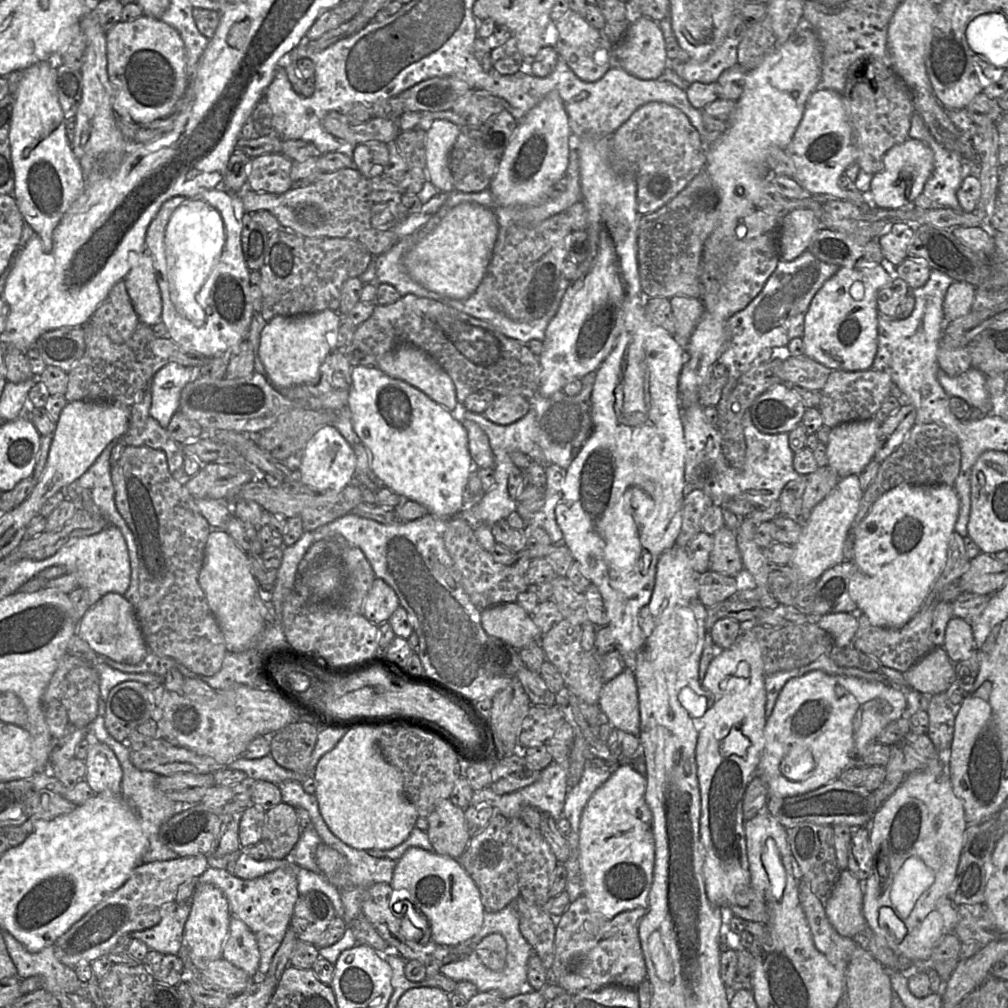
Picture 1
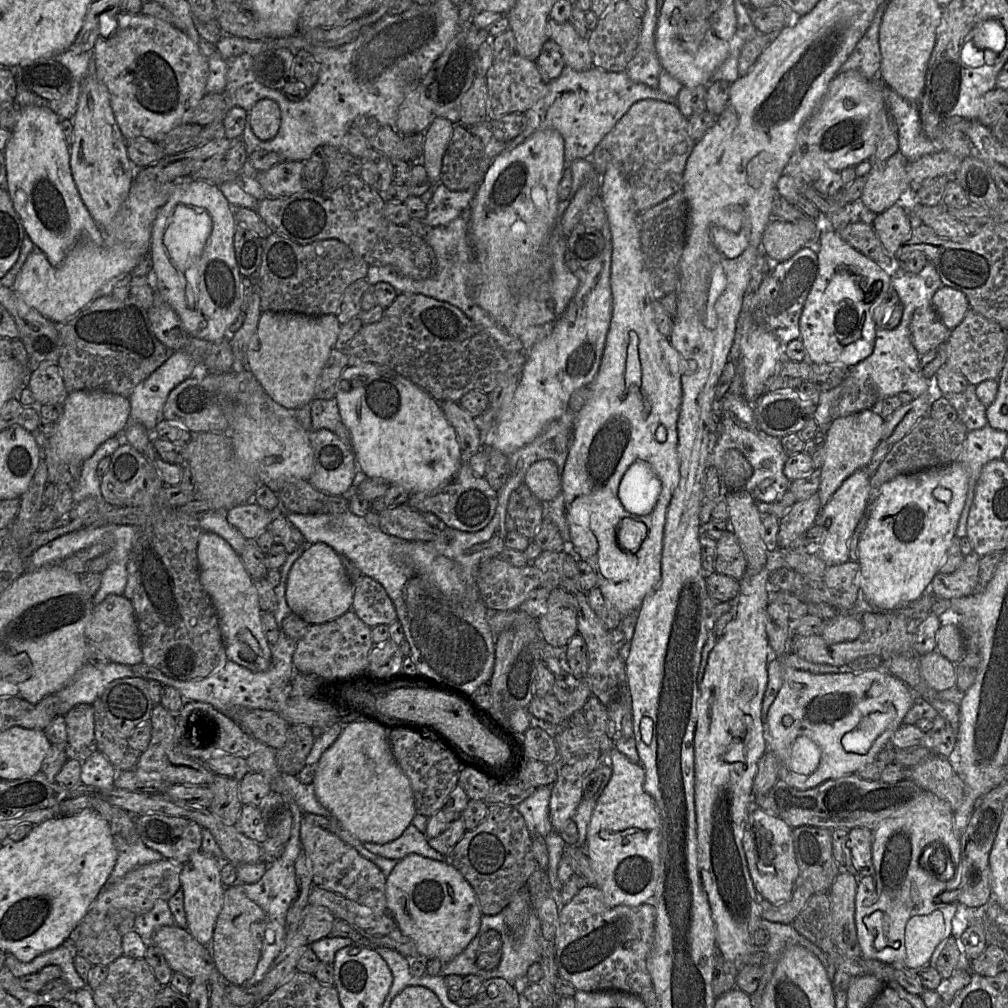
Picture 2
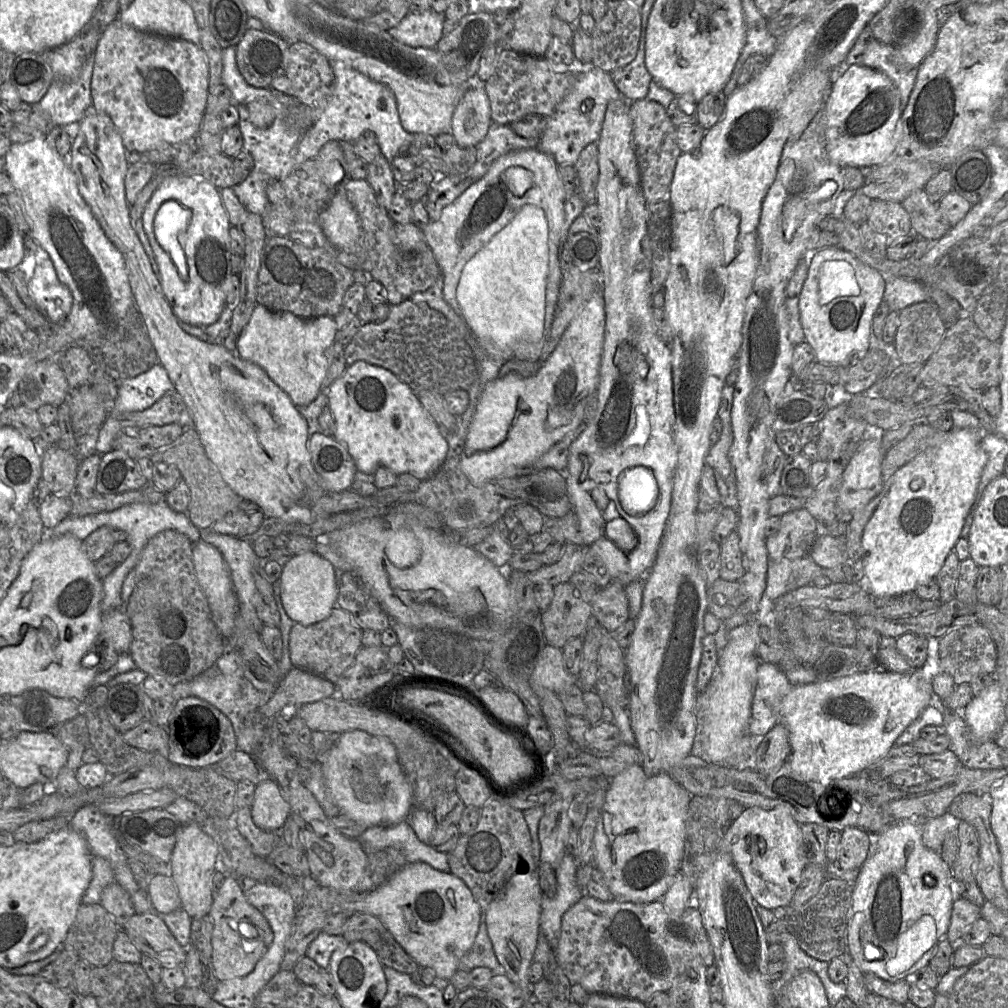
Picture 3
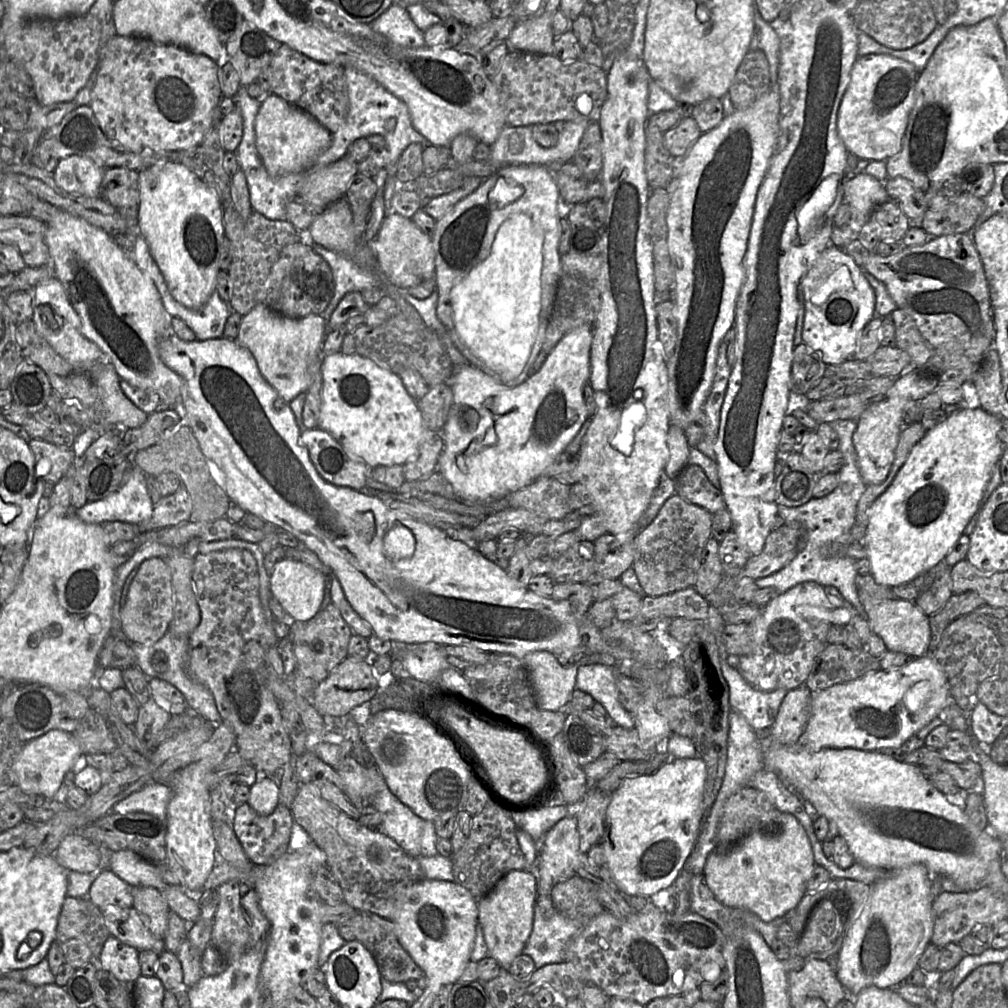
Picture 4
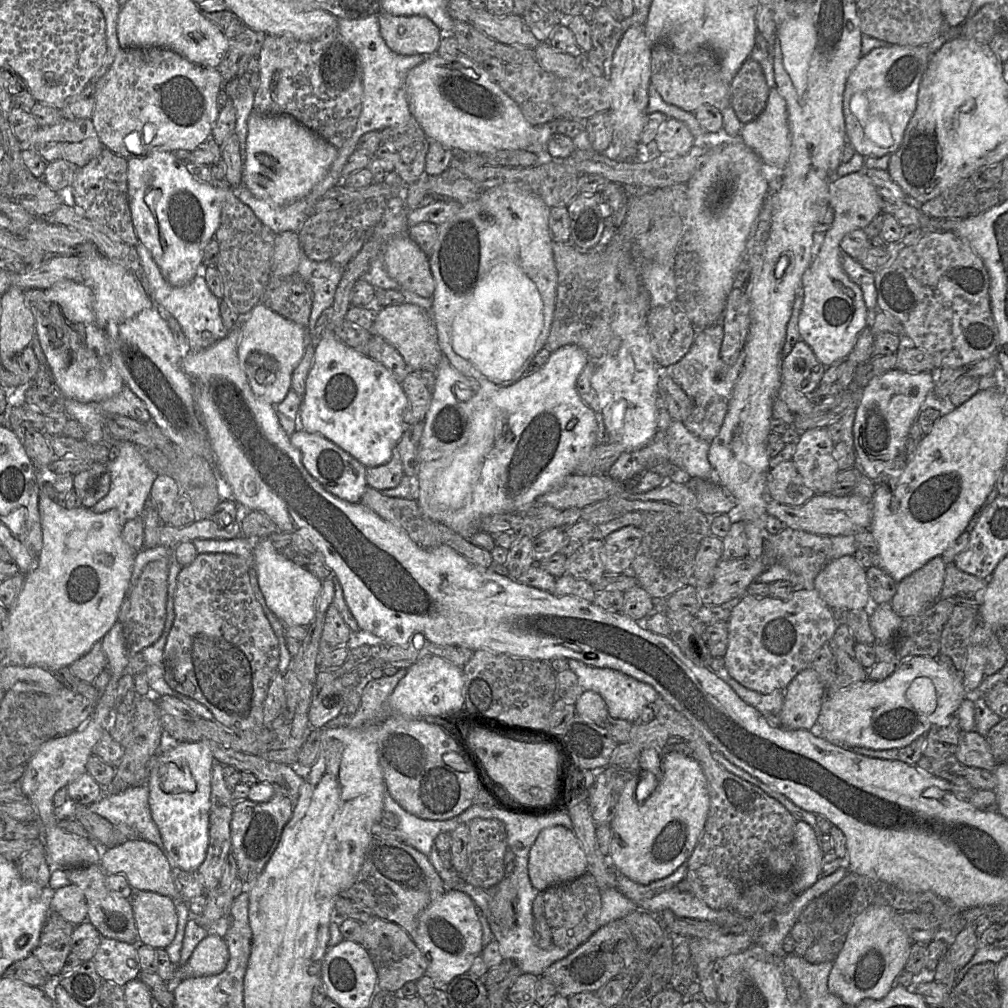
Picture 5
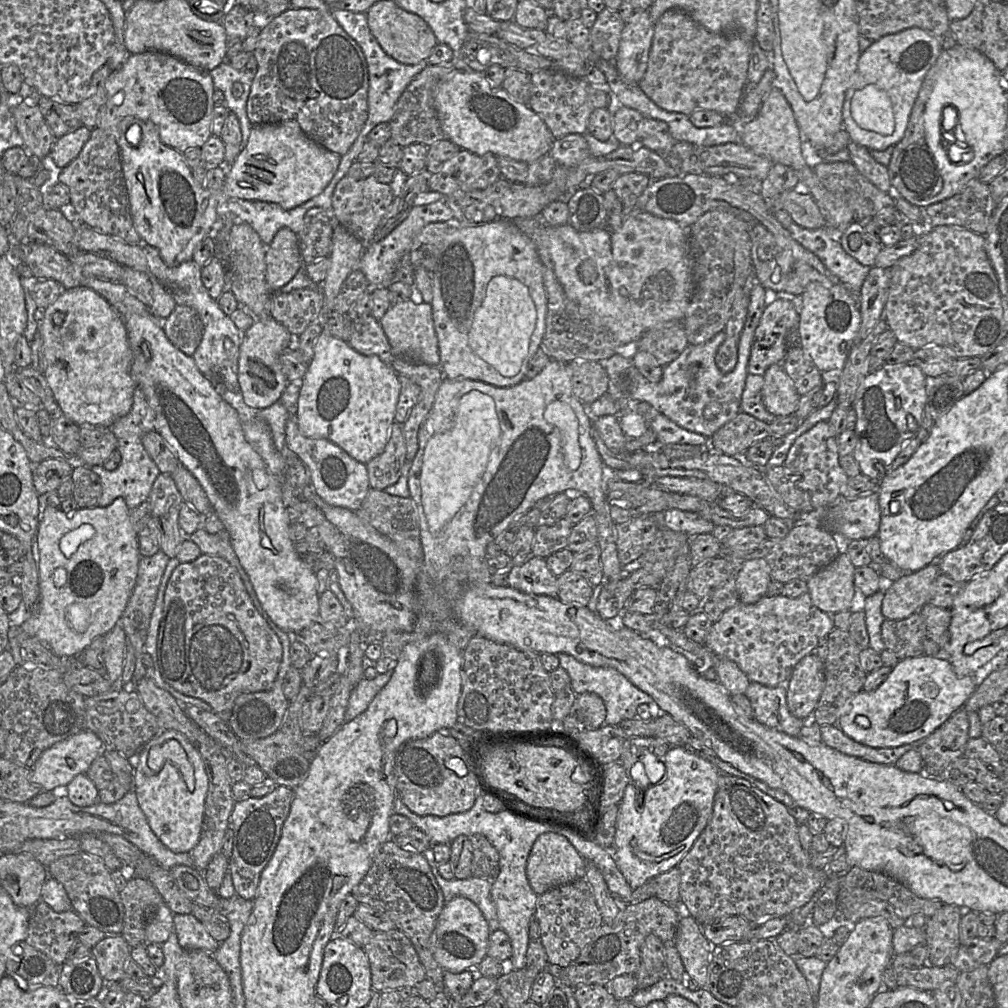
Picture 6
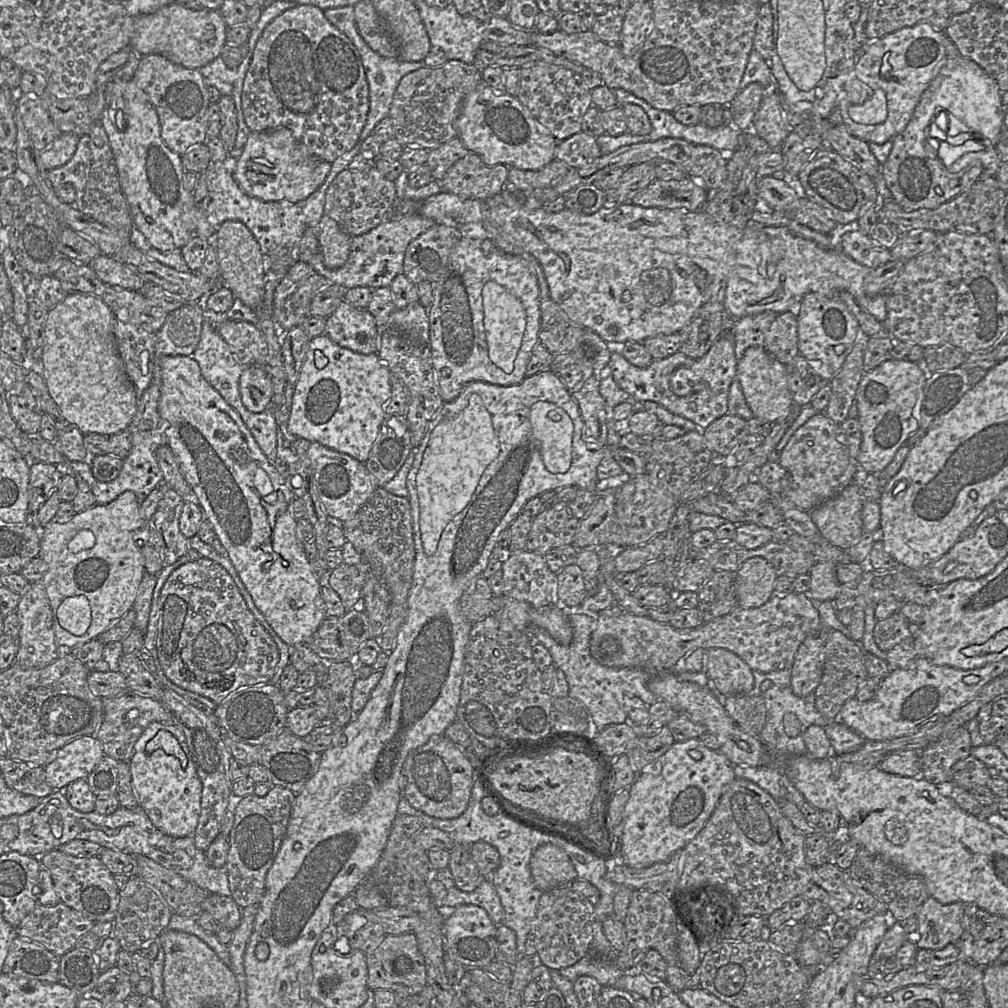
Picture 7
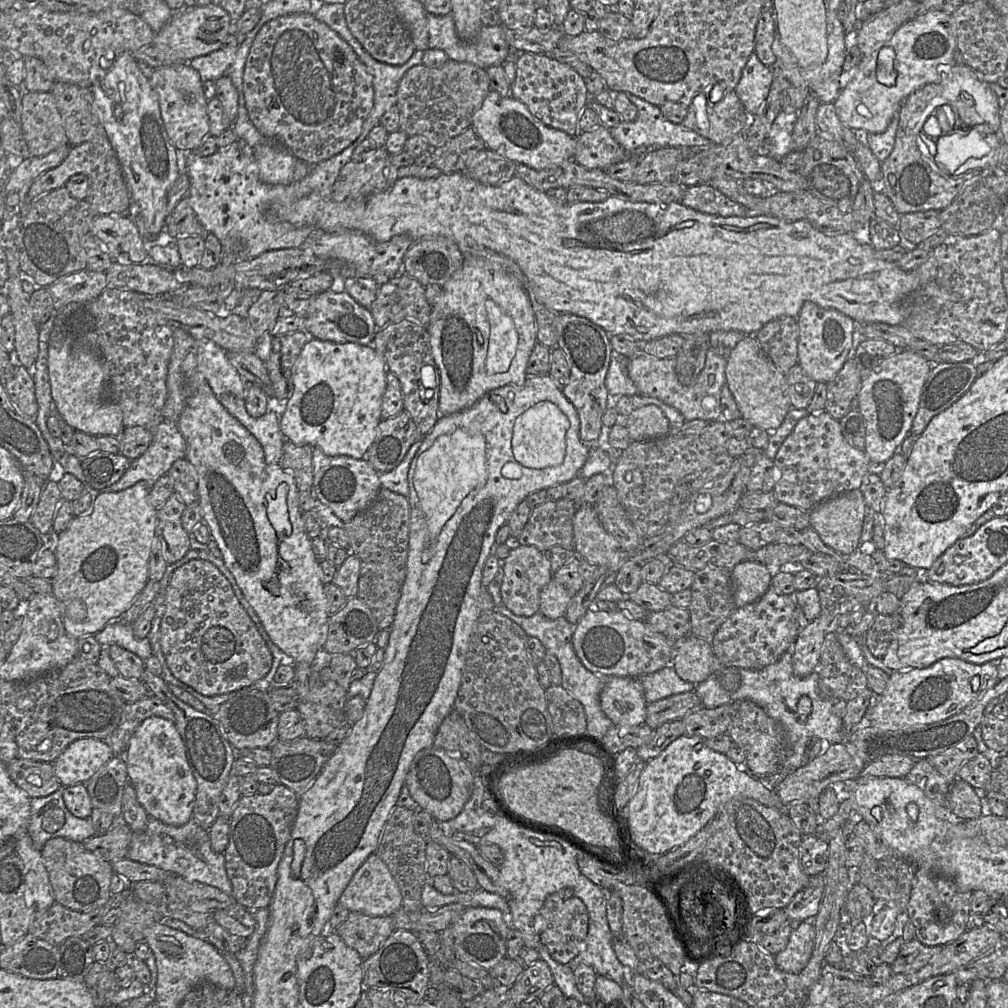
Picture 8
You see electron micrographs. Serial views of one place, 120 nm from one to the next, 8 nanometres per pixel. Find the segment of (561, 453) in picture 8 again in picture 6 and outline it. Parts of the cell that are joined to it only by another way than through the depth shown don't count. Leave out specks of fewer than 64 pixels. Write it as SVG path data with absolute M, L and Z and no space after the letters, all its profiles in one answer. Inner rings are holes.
M563 401L548 404L543 413L544 419L559 429L561 433L562 452L565 466L576 470L581 461L579 445L578 420L570 405Z

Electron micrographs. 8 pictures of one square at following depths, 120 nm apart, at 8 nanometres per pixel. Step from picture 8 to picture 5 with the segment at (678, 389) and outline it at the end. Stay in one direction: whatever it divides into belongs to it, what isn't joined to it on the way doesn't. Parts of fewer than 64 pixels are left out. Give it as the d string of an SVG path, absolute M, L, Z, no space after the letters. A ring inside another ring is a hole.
M721 318L717 323L697 333L689 352L679 362L666 368L692 403L692 412L683 424L692 434L707 442L711 442L719 433L733 388L744 366L744 349L734 365L728 365L721 360L723 336Z

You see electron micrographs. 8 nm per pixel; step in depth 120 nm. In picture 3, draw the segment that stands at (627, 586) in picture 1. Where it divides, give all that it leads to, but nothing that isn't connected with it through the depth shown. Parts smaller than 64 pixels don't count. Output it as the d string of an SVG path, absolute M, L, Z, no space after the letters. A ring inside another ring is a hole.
M620 98L617 100L612 100L609 102L605 114L605 119L603 123L602 132L598 140L598 165L599 165L599 179L596 188L596 203L599 207L601 215L601 223L598 228L599 238L600 238L600 259L598 264L598 271L601 276L601 293L604 302L604 313L605 313L605 327L604 327L604 338L602 355L599 368L599 381L597 389L595 392L597 399L597 408L595 415L592 420L587 424L585 430L577 437L577 439L571 444L568 455L568 464L566 470L566 491L567 496L572 504L573 512L578 518L580 532L584 540L584 546L596 546L599 549L599 553L603 556L608 571L615 582L619 582L626 586L629 582L642 579L649 572L649 570L654 565L658 550L662 541L662 537L665 531L666 522L668 520L671 500L673 494L673 483L674 483L674 472L677 464L677 448L675 445L675 408L674 408L674 396L673 396L673 378L672 378L672 354L671 349L668 345L657 335L653 318L652 318L652 285L651 285L651 245L647 229L647 201L643 195L643 190L640 180L639 167L634 151L633 145L633 123L630 117L629 108L630 103L633 101L628 101L626 98ZM634 466L644 466L650 469L657 481L659 488L659 496L656 505L649 512L634 516L628 514L621 506L618 498L618 479L622 472L628 468ZM615 518L624 519L635 531L637 535L637 545L631 551L629 556L623 553L613 541L607 537L607 528L609 523Z

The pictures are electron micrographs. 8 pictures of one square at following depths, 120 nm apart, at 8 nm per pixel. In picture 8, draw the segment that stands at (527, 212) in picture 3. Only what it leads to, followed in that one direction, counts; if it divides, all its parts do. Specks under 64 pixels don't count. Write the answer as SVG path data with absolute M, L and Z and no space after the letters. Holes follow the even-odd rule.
M493 301L486 302L490 325L486 371L489 374L507 372L515 356L518 345L518 332L513 319Z

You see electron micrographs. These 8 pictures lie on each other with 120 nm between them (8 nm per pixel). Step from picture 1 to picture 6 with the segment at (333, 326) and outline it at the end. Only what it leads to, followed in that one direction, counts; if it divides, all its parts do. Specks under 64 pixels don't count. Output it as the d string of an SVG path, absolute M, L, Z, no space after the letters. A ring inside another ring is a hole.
M272 316L256 318L244 332L238 359L238 383L247 406L264 409L281 399L289 381L282 370L279 355L290 342L291 333Z

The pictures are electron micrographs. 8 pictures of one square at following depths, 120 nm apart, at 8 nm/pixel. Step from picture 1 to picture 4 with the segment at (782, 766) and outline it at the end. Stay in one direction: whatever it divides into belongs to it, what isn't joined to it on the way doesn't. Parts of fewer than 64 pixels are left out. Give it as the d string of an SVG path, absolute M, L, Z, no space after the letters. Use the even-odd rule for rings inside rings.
M925 655L911 659L899 668L879 668L854 680L813 692L801 742L812 751L824 748L865 751L897 748L939 717L949 703L948 678L937 663Z

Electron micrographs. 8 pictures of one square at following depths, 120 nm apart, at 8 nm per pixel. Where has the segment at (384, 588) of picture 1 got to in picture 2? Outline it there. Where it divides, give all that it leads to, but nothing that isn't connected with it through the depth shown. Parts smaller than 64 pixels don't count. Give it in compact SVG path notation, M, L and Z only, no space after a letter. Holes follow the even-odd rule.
M364 575L353 583L351 610L370 628L379 624L389 626L397 619L395 606L384 587Z

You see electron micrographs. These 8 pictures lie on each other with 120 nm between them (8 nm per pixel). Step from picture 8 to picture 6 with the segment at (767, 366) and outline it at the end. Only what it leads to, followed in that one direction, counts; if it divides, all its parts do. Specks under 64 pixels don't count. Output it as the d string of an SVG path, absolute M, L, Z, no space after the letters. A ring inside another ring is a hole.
M773 364L765 371L762 400L771 414L777 417L794 414L800 397L782 364Z

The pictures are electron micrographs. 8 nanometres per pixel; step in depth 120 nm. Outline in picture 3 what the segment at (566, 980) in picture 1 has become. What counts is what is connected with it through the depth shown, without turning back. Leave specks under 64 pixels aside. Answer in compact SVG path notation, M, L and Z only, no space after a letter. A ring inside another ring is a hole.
M587 894L564 913L555 954L558 965L571 984L580 984L590 994L607 994L644 1003L654 993L667 992L686 969L708 968L714 964L714 950L695 903L680 916L670 916L661 901L636 903L614 899L603 902Z

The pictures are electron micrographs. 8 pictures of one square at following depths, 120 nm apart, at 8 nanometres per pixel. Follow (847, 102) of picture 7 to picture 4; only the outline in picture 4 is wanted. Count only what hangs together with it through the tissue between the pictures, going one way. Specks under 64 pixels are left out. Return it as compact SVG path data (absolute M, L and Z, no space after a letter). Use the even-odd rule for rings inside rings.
M888 54L857 58L837 119L838 135L848 152L859 159L886 160L901 150L919 74L912 63Z

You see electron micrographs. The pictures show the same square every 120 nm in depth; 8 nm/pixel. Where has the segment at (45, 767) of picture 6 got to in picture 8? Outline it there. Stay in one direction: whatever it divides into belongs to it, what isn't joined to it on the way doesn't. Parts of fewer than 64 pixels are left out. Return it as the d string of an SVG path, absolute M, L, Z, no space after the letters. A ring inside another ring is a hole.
M81 738L53 762L54 773L63 787L86 784L112 757L110 747L103 740Z

